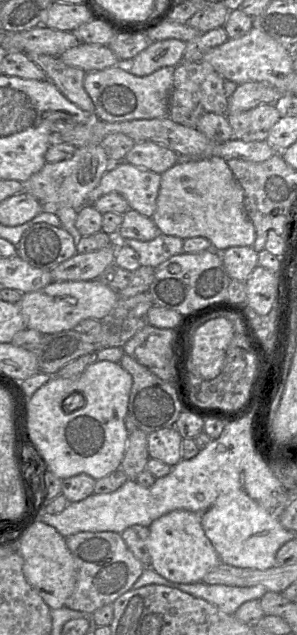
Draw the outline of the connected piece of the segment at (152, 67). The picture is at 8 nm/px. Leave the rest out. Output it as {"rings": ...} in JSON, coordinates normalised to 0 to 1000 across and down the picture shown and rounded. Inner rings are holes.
{"rings":[[[559,61],[508,66],[508,69],[492,77],[485,77],[465,87],[458,87],[431,101],[414,102],[424,102],[428,109],[455,120],[495,120],[549,106],[562,104],[593,106],[596,102],[603,102],[616,96],[623,77],[626,77],[626,66],[603,61]]]}

